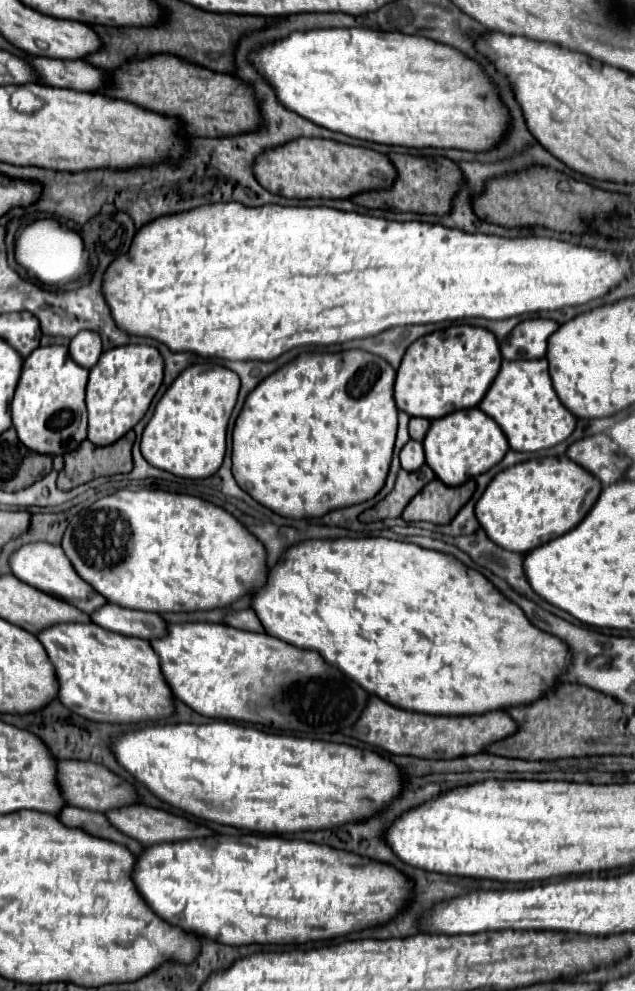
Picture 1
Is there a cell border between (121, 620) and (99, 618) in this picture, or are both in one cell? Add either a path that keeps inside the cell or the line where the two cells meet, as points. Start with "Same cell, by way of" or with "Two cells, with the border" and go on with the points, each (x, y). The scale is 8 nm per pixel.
Same cell, by way of (119, 624)

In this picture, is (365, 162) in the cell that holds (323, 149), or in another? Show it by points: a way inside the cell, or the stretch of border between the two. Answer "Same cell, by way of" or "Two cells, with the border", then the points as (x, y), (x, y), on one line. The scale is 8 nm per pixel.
Same cell, by way of (332, 147)

